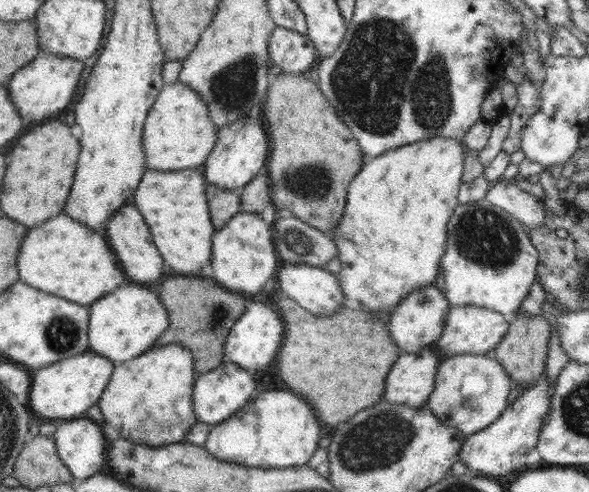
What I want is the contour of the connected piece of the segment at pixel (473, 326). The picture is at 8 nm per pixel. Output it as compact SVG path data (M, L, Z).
M456 306L448 310L442 335L436 343L440 353L444 357L455 355L485 355L492 353L493 349L502 341L504 334L508 331L509 317L497 311L476 306Z

